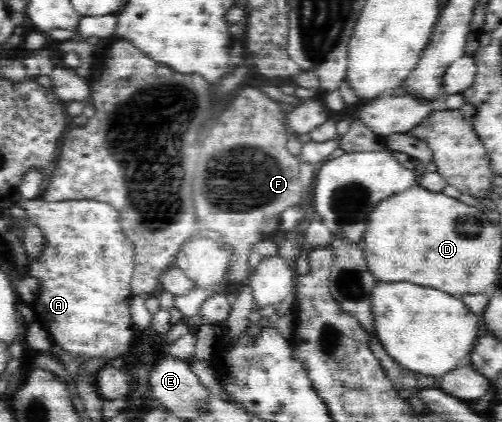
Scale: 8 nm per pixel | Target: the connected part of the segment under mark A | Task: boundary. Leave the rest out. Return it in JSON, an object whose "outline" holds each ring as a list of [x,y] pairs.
{"outline":[[[42,198],[37,199],[21,199],[19,201],[20,207],[26,211],[26,220],[23,223],[27,225],[36,225],[43,234],[43,249],[39,257],[31,258],[28,267],[28,276],[36,278],[40,281],[38,286],[37,297],[33,302],[28,304],[32,310],[34,310],[34,322],[38,323],[48,334],[50,335],[51,342],[58,345],[58,348],[66,350],[68,354],[74,356],[82,355],[88,356],[88,358],[104,358],[111,359],[114,357],[120,357],[125,354],[128,350],[134,349],[134,338],[135,327],[134,321],[131,317],[130,306],[131,298],[134,296],[131,291],[131,281],[135,272],[135,248],[132,241],[127,238],[122,231],[118,218],[119,213],[109,206],[108,204],[93,200],[64,200],[64,201],[44,201]]]}

